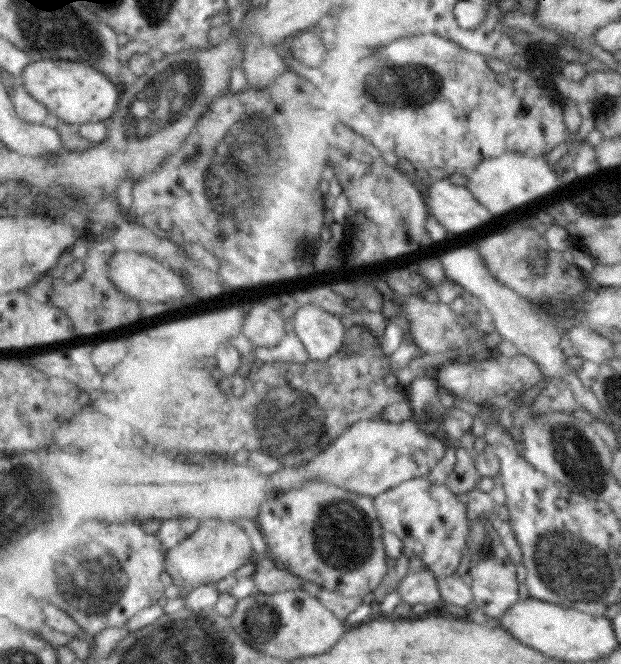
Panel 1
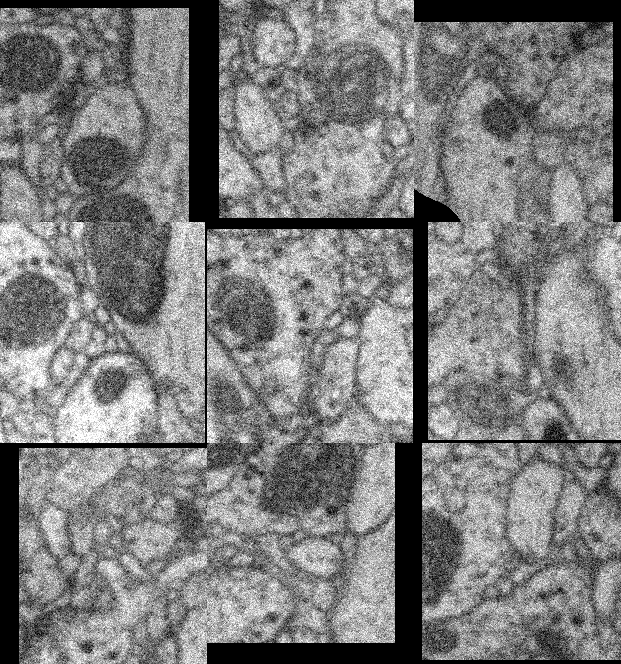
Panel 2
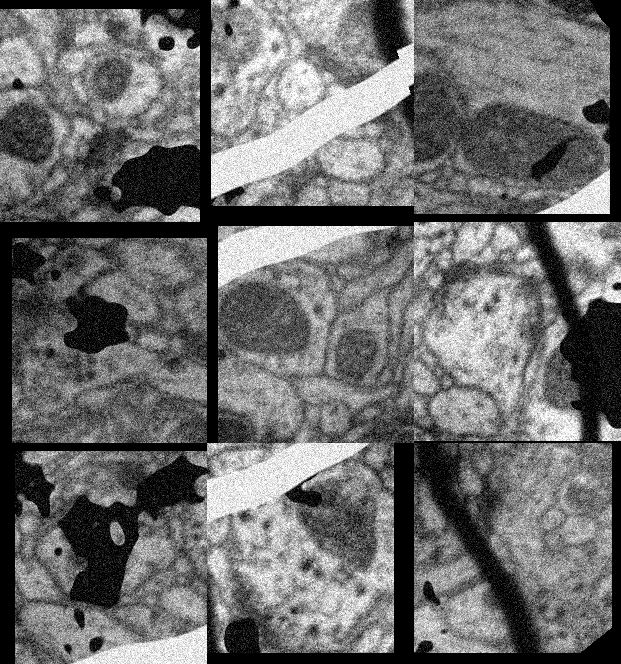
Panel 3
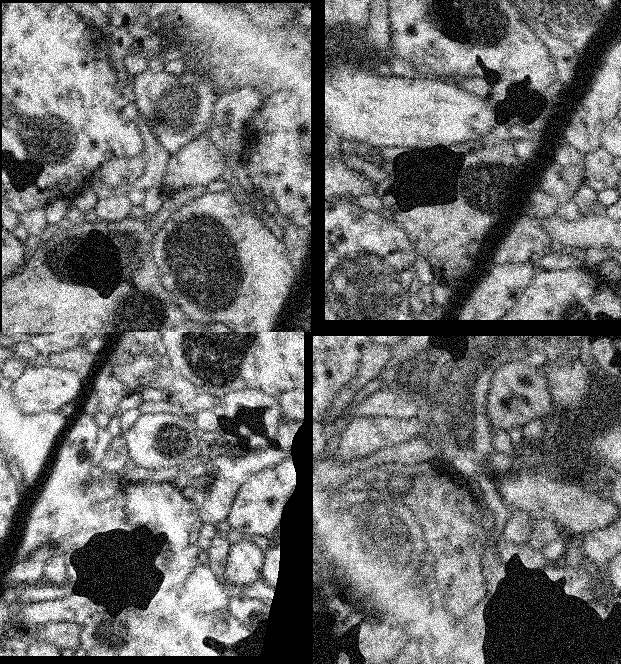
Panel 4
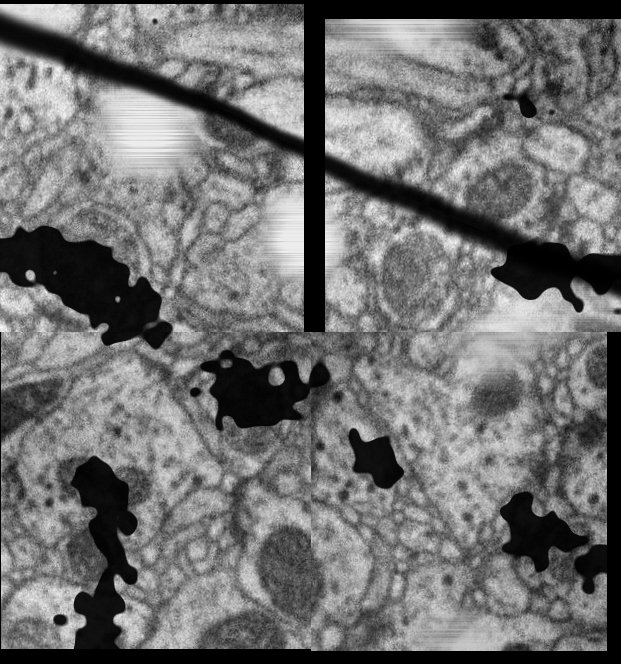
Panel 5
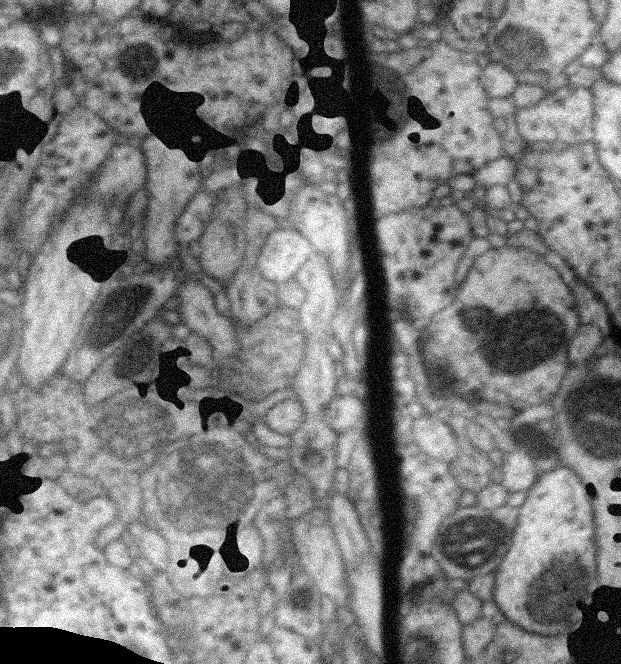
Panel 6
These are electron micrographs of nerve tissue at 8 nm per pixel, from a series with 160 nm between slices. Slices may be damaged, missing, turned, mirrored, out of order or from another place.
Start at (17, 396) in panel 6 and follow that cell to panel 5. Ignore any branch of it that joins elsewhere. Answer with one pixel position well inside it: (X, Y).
(148, 187)

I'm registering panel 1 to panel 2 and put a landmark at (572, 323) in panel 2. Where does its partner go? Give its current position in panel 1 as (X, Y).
(44, 497)

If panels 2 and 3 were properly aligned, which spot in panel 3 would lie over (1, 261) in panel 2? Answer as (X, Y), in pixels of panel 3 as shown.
(283, 517)

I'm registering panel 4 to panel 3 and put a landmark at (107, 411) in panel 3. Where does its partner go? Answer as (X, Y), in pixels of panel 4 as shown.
(472, 378)

